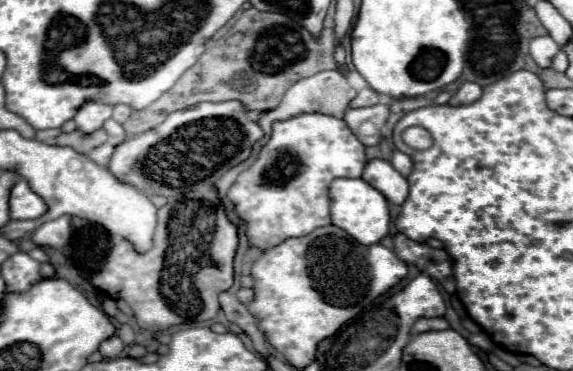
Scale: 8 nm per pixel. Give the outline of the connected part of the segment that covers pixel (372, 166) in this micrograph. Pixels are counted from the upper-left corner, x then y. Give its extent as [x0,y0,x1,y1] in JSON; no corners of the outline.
[363,159,409,205]

